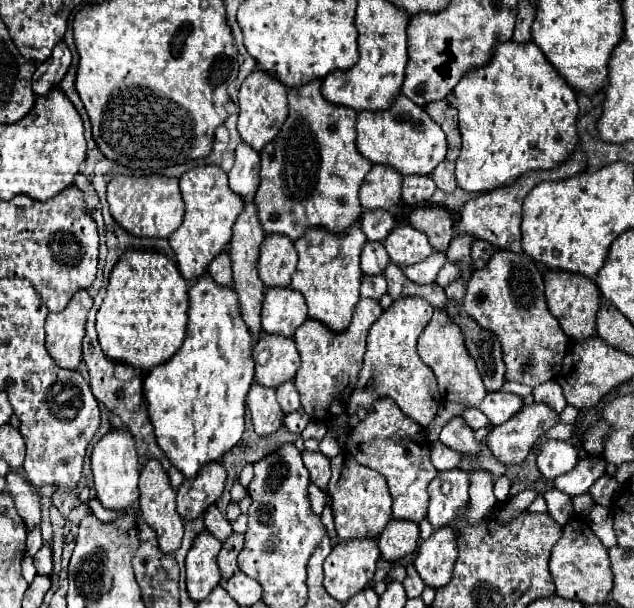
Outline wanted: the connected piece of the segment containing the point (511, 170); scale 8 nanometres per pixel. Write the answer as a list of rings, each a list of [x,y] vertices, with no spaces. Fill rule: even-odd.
[[[534,42],[498,44],[490,64],[466,74],[454,88],[462,150],[456,162],[456,182],[466,192],[490,192],[514,184],[520,176],[534,170],[552,170],[566,162],[578,144],[578,104],[574,90],[546,60]]]

